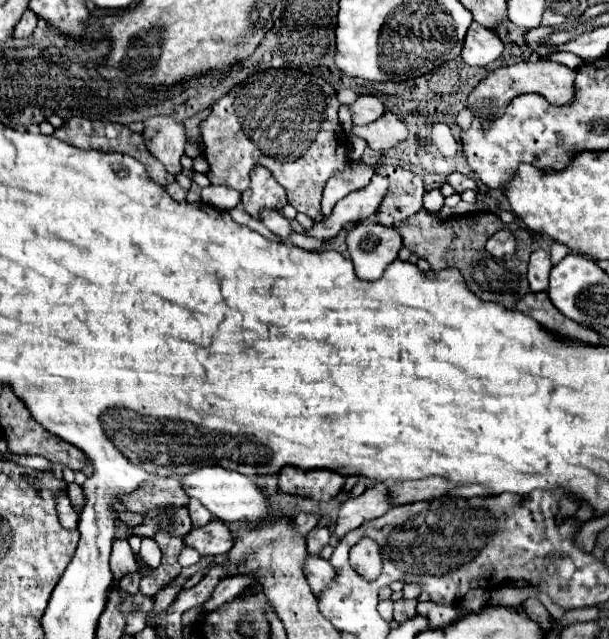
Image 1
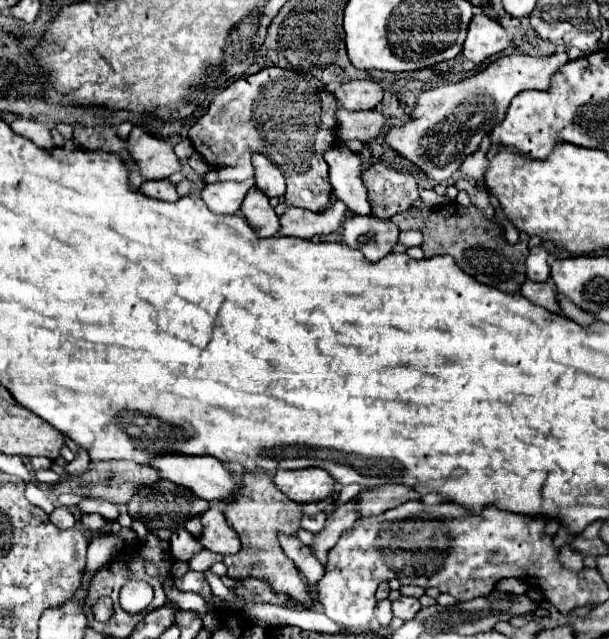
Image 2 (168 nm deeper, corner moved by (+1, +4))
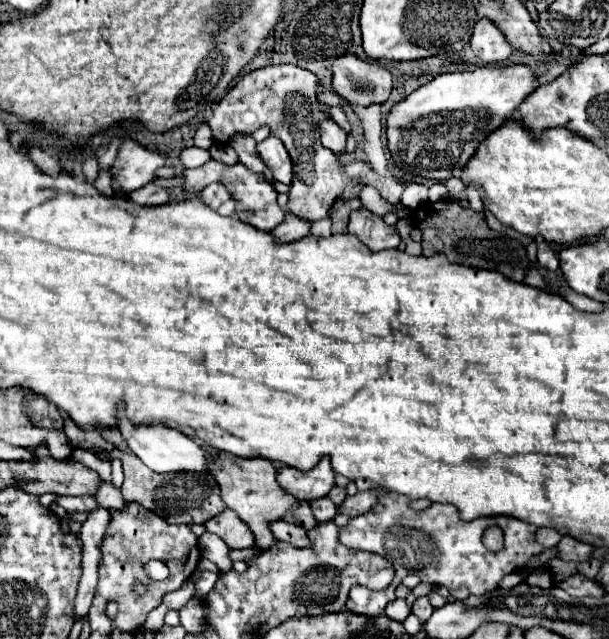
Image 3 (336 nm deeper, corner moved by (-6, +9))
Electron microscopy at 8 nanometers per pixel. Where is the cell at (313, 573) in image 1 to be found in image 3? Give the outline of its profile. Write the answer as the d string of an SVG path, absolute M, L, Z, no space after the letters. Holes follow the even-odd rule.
M275 520L269 526L271 526L271 532L273 532L275 540L289 542L297 548L305 548L309 544L307 532L301 526L295 526L295 524L289 524L289 522L283 522L283 520Z

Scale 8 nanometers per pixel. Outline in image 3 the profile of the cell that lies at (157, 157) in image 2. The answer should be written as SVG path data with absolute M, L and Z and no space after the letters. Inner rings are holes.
M125 138L119 146L117 158L109 170L121 192L129 194L155 178L155 170L165 166L165 156L151 152L131 138Z

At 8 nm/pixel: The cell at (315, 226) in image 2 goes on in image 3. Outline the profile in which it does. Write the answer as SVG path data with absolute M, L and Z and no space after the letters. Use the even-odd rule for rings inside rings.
M287 212L285 220L277 228L271 230L271 236L275 238L275 242L281 242L281 244L295 242L295 240L305 238L309 234L309 226L311 226L309 222L305 222L297 216L293 216L291 212Z

